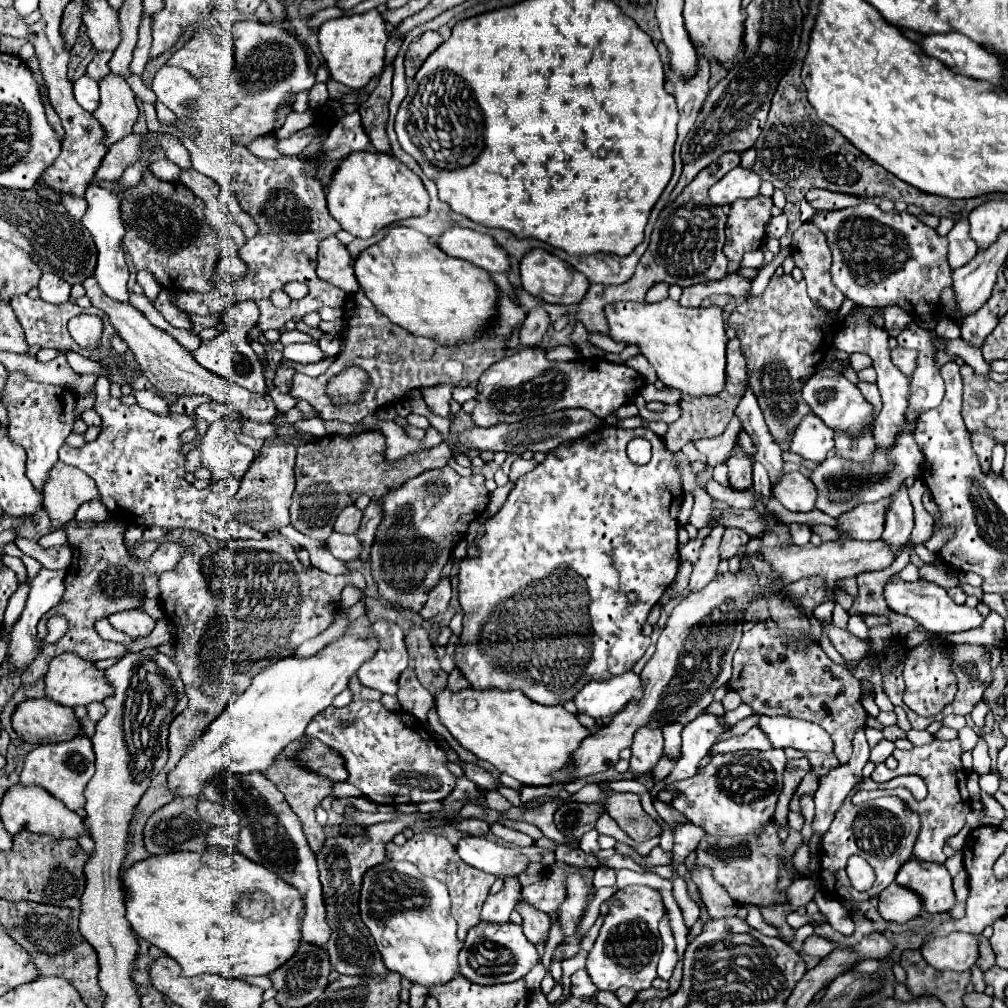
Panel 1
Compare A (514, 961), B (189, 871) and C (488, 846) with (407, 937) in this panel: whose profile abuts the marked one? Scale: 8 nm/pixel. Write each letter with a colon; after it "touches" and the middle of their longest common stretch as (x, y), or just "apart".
A: touches (457, 957)
B: apart
C: apart

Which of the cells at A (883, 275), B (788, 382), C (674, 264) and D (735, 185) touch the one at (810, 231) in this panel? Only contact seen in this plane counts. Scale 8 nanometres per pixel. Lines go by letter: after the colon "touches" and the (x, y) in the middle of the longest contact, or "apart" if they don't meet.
A: touches (830, 257)
B: touches (814, 300)
C: apart
D: apart

